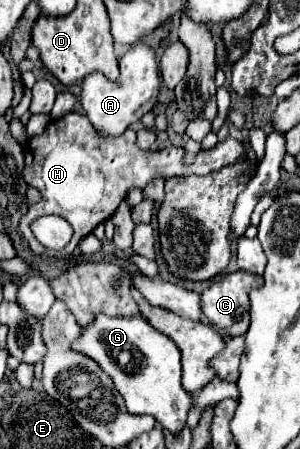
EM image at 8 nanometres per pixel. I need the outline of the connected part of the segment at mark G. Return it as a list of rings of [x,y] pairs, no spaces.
[[[95,315],[95,321],[83,327],[81,337],[71,345],[71,349],[91,357],[111,379],[115,389],[127,403],[127,411],[133,415],[153,415],[165,429],[171,433],[179,433],[187,423],[187,413],[193,405],[191,395],[181,385],[181,353],[177,345],[163,333],[159,333],[153,325],[149,325],[141,315],[135,317],[109,317],[109,315]]]

